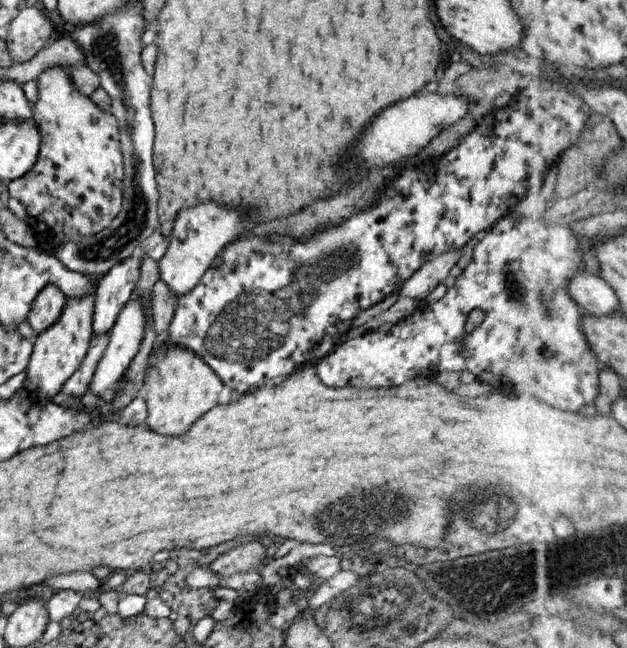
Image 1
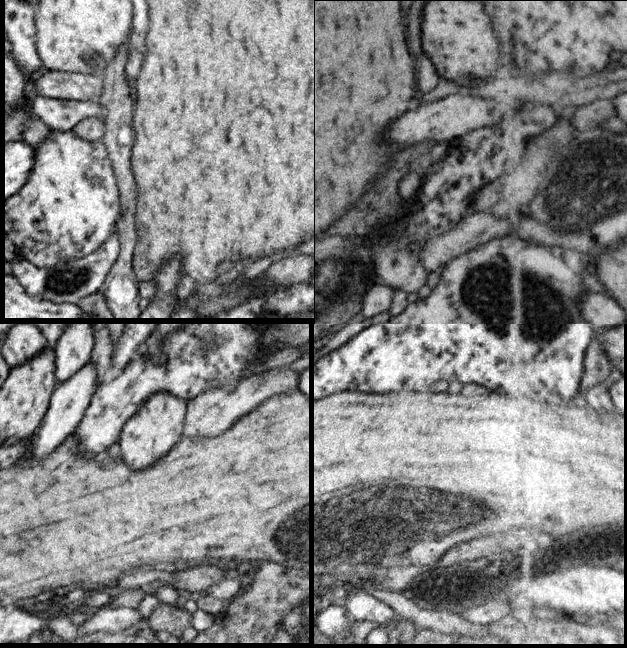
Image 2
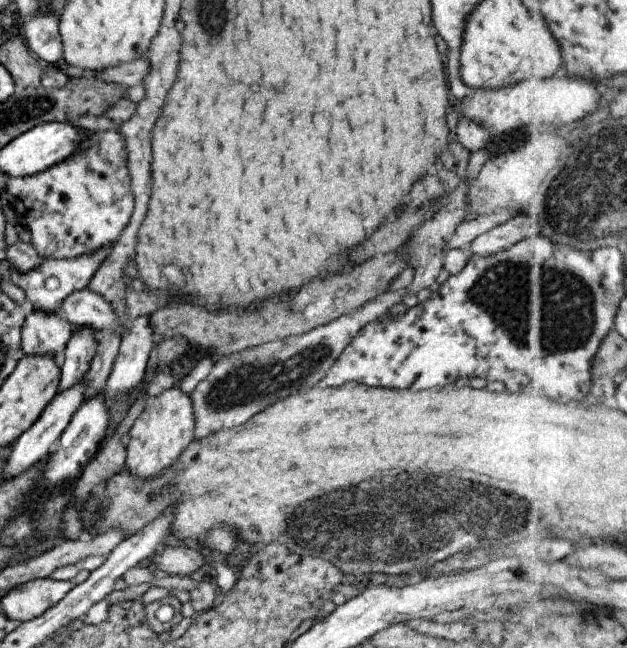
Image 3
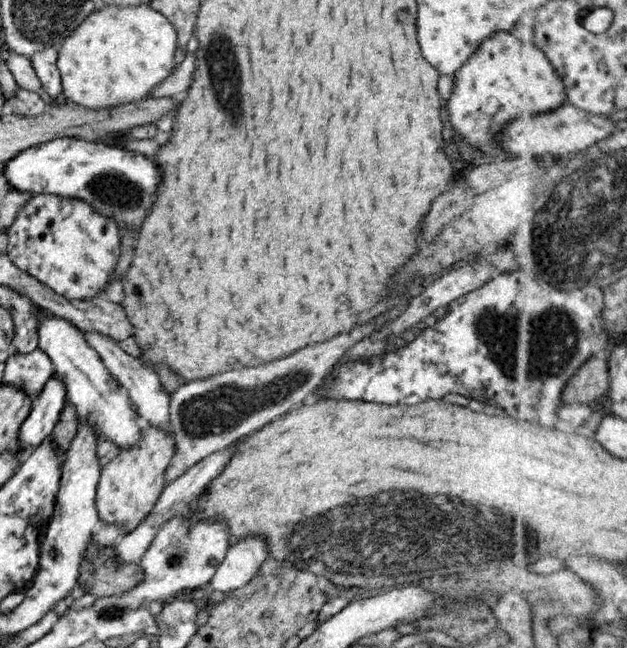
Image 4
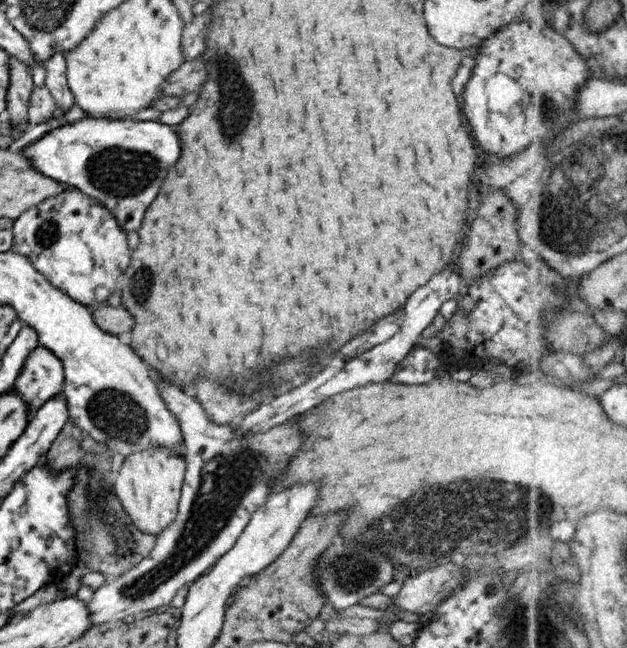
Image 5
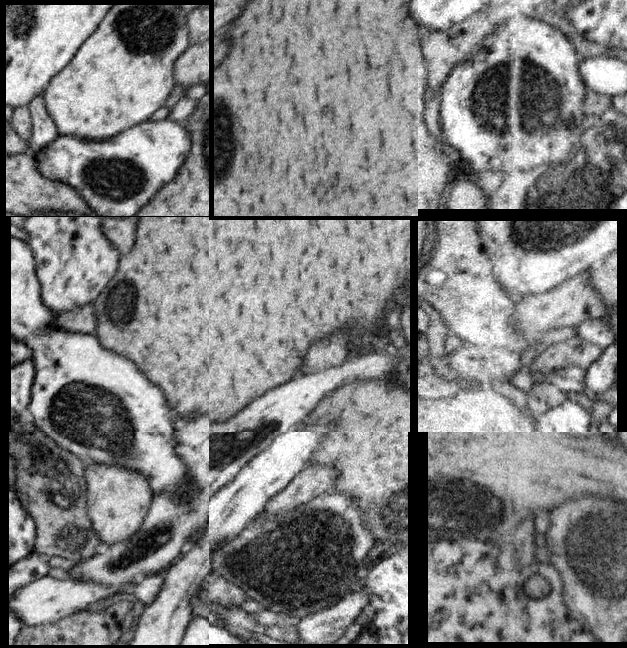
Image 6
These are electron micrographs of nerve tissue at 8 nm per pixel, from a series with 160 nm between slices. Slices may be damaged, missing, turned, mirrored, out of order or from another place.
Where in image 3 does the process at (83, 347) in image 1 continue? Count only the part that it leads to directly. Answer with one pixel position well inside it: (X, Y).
(25, 394)

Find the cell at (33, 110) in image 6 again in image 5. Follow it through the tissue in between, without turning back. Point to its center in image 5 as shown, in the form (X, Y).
(56, 82)

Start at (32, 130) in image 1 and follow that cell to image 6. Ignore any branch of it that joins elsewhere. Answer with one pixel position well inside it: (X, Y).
(117, 175)

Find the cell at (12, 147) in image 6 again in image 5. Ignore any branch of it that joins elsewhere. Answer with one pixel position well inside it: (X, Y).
(21, 87)

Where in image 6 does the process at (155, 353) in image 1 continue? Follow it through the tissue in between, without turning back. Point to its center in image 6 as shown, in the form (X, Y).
(119, 496)

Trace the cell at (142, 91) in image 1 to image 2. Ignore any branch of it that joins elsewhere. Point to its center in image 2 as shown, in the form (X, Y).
(68, 282)

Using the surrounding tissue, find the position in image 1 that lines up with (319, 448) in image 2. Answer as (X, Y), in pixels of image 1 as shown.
(332, 435)

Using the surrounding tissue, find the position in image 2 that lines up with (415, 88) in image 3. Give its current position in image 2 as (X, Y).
(388, 100)

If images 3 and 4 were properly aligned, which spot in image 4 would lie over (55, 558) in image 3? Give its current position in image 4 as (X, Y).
(29, 579)

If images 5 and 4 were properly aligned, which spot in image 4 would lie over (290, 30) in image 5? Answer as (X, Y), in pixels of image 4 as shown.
(293, 53)

